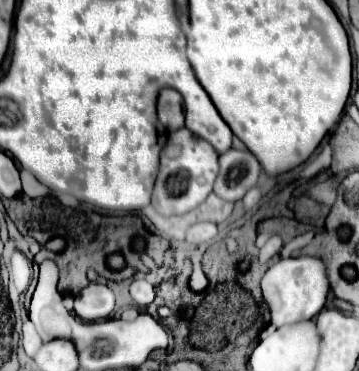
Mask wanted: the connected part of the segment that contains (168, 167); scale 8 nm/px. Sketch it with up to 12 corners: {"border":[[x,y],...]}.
{"border":[[191,130],[169,134],[151,204],[163,216],[197,208],[219,154]]}

